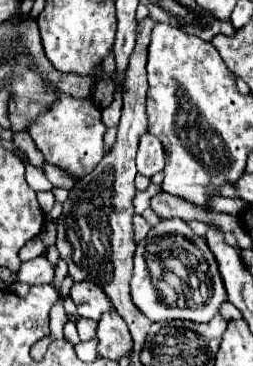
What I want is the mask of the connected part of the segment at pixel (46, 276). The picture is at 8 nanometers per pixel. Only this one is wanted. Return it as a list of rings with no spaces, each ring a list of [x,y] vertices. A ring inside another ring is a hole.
[[[38,256],[38,258],[30,260],[30,262],[22,262],[20,270],[16,272],[16,280],[26,282],[30,286],[44,284],[44,282],[52,284],[52,276],[54,276],[54,268],[46,260],[46,256]]]

